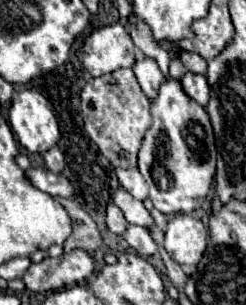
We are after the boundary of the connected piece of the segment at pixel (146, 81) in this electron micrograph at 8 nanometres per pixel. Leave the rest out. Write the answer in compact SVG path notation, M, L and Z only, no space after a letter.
M140 58L136 64L134 64L134 74L138 78L138 84L142 86L144 94L150 98L150 100L156 100L158 96L158 88L160 84L164 82L164 76L158 68L158 64L152 60L152 58Z

